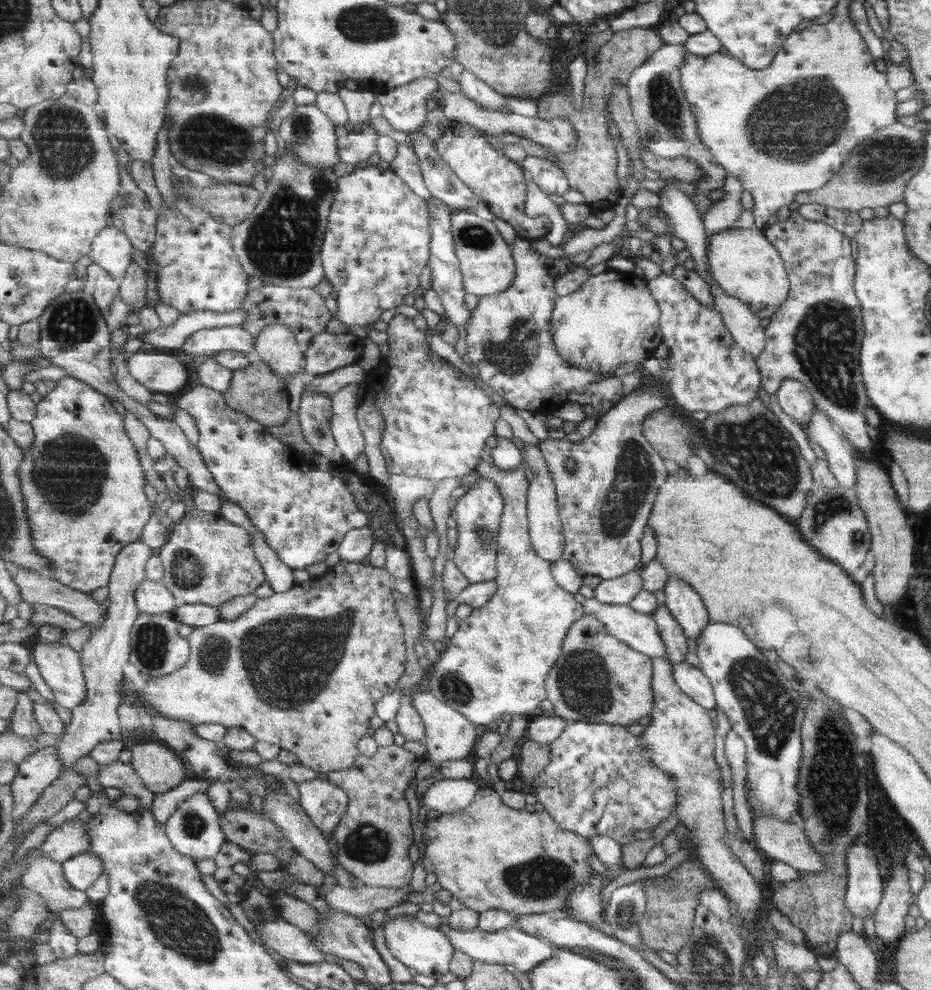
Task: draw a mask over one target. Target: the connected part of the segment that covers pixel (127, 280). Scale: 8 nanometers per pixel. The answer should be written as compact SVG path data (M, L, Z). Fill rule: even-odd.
M131 264L126 276L120 280L120 295L132 306L135 314L147 307L147 278L147 272L139 264Z

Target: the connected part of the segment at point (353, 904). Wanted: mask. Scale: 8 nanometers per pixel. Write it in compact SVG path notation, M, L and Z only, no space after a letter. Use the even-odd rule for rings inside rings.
M337 883L323 892L326 902L330 906L359 918L371 917L377 909L397 906L404 902L411 892L414 894L410 886L387 888L385 886L367 886L364 883L359 883L355 888L343 888Z

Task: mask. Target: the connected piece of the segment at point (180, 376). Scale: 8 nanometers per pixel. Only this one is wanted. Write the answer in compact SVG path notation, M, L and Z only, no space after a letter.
M138 350L128 359L128 369L135 380L164 396L185 388L187 375L191 375L187 361L177 352L169 355Z

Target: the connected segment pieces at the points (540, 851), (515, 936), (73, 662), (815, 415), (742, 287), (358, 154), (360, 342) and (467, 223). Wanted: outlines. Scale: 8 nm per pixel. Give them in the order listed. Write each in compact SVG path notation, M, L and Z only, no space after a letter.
M489 787L480 788L476 799L461 812L440 814L427 820L423 838L426 839L423 865L428 877L437 879L442 888L450 891L465 907L480 913L503 909L521 916L567 910L572 890L590 883L595 874L587 862L587 856L594 854L590 839L561 828L545 810L531 813L511 808L505 804L503 796Z
M449 922L441 923L440 930L443 931L451 941L454 948L466 952L475 961L488 964L512 965L525 974L531 974L533 969L545 960L549 960L556 953L555 946L547 940L526 933L519 926L499 929L497 932L485 932L474 928L472 931L452 929Z
M40 639L32 649L33 660L39 665L43 679L51 686L56 697L56 705L72 712L81 704L85 704L88 689L82 668L81 652L77 652L62 643L43 643Z
M814 406L808 425L802 431L810 444L816 444L823 451L838 487L852 489L855 486L852 446L835 432L829 419Z
M726 229L709 236L706 260L715 283L728 295L744 302L758 318L769 318L786 299L789 283L779 253L759 229Z
M370 123L363 125L359 133L347 133L339 137L338 145L342 162L357 165L359 162L369 160L369 156L377 154L377 135L378 132Z
M322 332L304 349L305 370L324 375L347 365L363 363L365 339L355 334Z
M473 211L453 212L451 224L455 249L460 260L465 288L475 296L489 296L505 292L513 286L517 278L517 262L513 256L511 243L505 242L497 226L489 220L479 218Z

